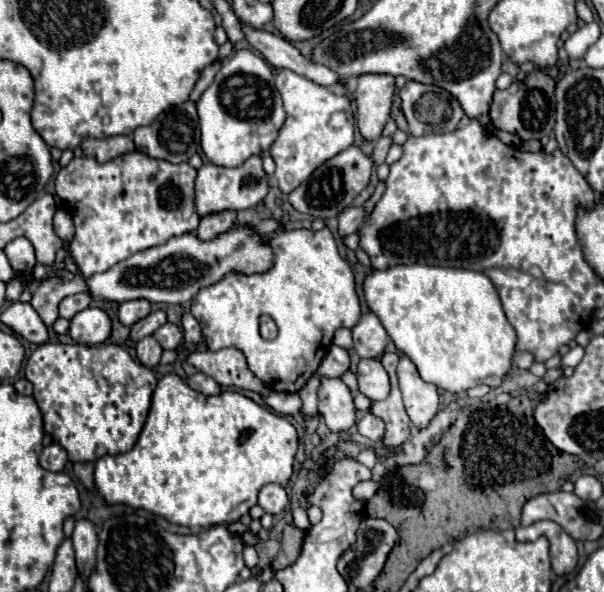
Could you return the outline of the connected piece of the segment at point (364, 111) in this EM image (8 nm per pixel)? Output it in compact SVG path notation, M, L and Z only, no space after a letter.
M360 75L356 79L354 95L358 107L358 129L368 141L380 137L380 129L390 117L394 89L392 75Z

